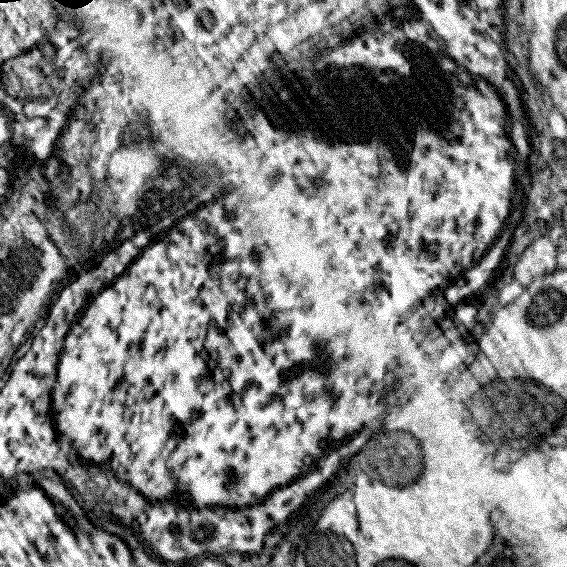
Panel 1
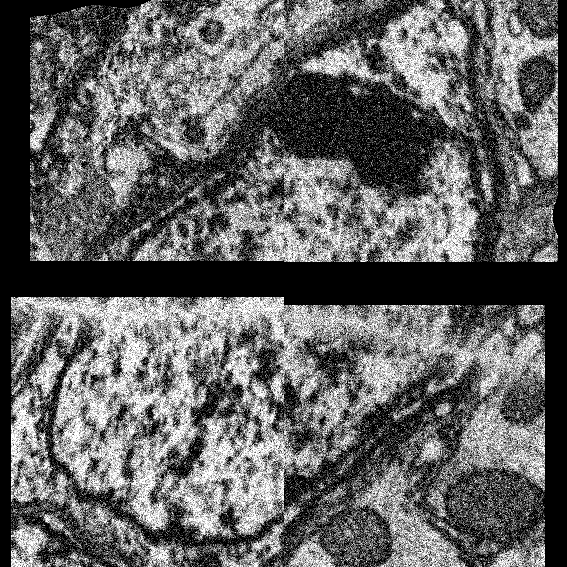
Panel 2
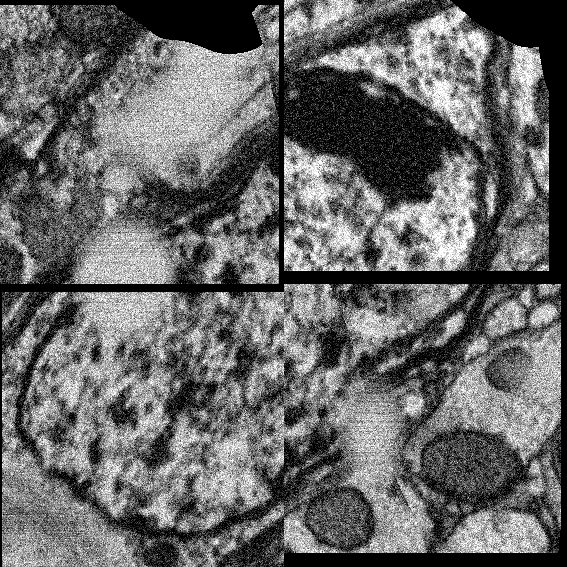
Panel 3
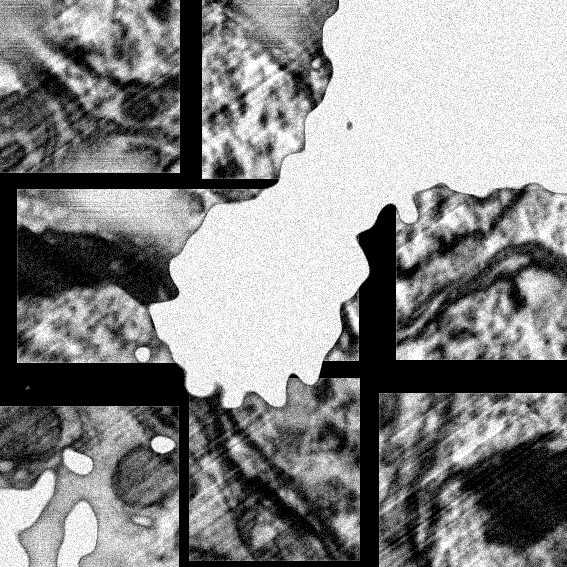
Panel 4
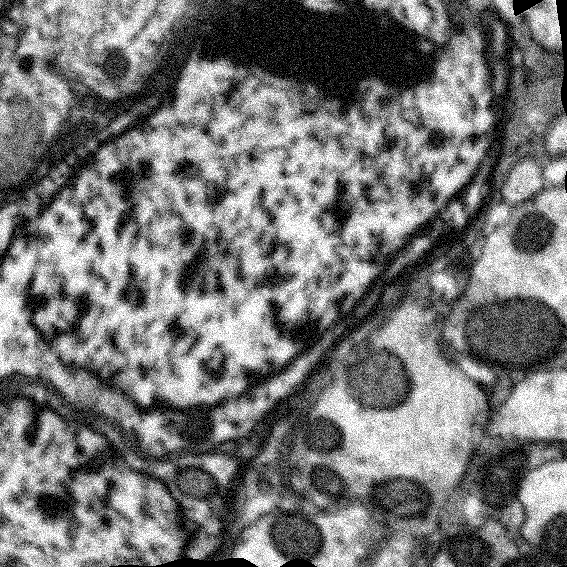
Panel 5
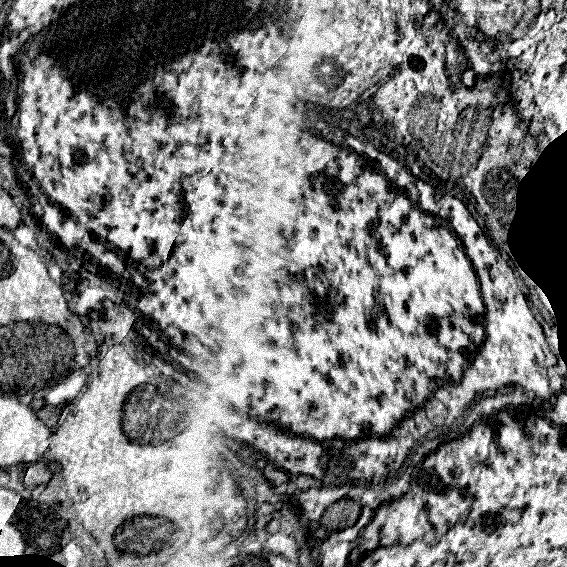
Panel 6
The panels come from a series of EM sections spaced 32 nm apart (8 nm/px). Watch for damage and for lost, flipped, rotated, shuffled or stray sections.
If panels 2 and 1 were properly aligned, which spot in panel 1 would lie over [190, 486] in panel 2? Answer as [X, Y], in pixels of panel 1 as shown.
[191, 453]

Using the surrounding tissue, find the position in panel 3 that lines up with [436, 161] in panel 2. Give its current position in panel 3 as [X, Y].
[442, 168]

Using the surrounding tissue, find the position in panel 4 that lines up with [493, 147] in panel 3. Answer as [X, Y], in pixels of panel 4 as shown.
[431, 474]

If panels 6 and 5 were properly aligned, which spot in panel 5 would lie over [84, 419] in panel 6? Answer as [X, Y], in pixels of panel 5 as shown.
[445, 374]

